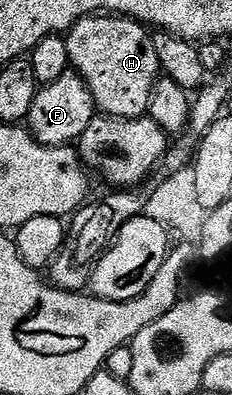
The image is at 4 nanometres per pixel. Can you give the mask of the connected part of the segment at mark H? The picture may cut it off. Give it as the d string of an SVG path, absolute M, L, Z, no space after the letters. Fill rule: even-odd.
M92 16L82 18L65 35L69 48L70 69L83 78L95 101L96 111L109 118L141 118L150 111L155 83L161 69L154 47L153 34L143 23L122 16Z

